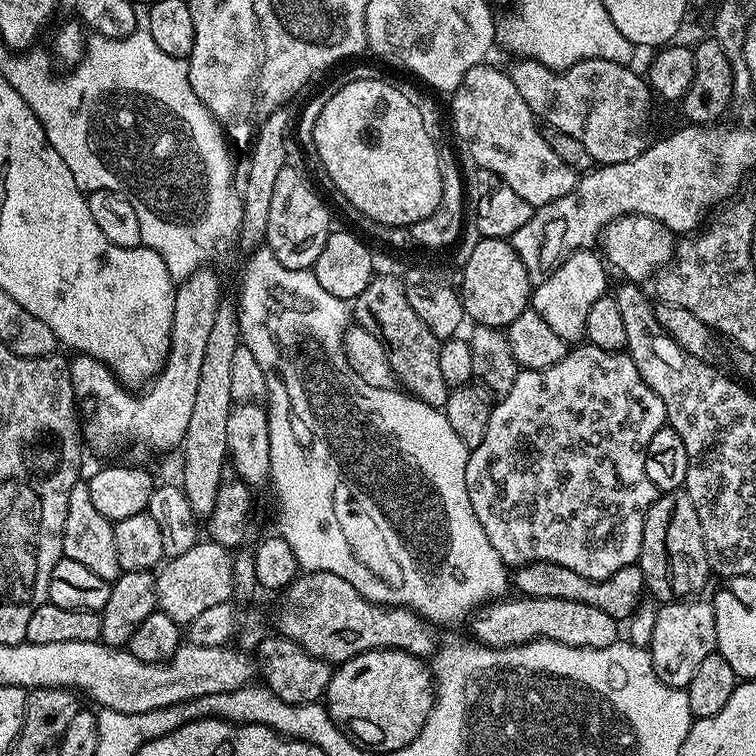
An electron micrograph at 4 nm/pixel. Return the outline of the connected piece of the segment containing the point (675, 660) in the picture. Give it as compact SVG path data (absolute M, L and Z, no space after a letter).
M689 598L664 602L656 609L653 637L647 649L652 655L654 674L666 686L677 690L687 689L690 678L694 678L694 670L710 654L717 651L716 627L714 626L714 606L711 599Z

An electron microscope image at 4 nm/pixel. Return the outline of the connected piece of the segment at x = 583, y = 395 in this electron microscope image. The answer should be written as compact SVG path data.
M587 342L569 347L562 362L554 362L554 366L546 366L542 370L525 368L517 371L514 386L510 386L510 394L499 397L491 405L491 409L490 422L486 422L486 434L482 437L482 442L478 442L478 446L468 453L466 490L470 494L470 506L474 506L478 522L482 522L482 530L486 530L486 538L490 538L490 546L498 550L505 565L558 562L558 566L566 566L569 570L574 570L574 574L582 574L582 578L601 580L637 563L642 546L644 519L658 495L654 482L646 478L646 446L650 438L654 438L654 434L665 427L668 415L666 406L662 406L662 398L658 398L658 394L654 394L654 390L646 386L632 359L624 352L598 350L598 346Z

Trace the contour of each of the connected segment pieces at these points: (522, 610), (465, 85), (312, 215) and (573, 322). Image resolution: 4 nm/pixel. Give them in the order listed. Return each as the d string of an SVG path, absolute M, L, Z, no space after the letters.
M501 598L489 602L475 613L476 636L479 643L490 648L510 648L532 640L553 640L575 648L605 648L617 643L618 622L586 602L566 602L562 598Z
M485 62L474 66L474 70L470 70L466 78L462 78L462 82L450 96L452 124L456 127L456 136L460 139L461 146L468 151L467 159L486 170L494 170L494 174L498 174L502 182L506 182L506 186L510 186L518 195L526 198L526 202L530 202L533 209L575 192L578 172L550 150L549 143L538 127L537 118L533 116L522 95L518 94L518 89L507 71L503 67L491 68L490 65L491 63Z
M293 166L284 167L275 179L274 194L270 201L269 224L264 236L267 251L272 252L274 258L278 258L278 262L290 270L311 269L318 262L318 254L322 254L322 246L326 246L326 238L333 230L332 216L323 198L312 189L311 182Z
M595 251L572 252L556 267L549 276L544 277L533 287L530 297L531 311L536 312L569 346L584 340L588 312L609 291L608 272L605 261Z

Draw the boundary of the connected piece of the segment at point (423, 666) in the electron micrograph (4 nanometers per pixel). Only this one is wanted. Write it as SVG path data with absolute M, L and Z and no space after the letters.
M375 648L339 665L322 697L330 718L353 741L384 754L391 754L418 738L422 726L426 726L433 699L431 667L421 657L394 648Z

